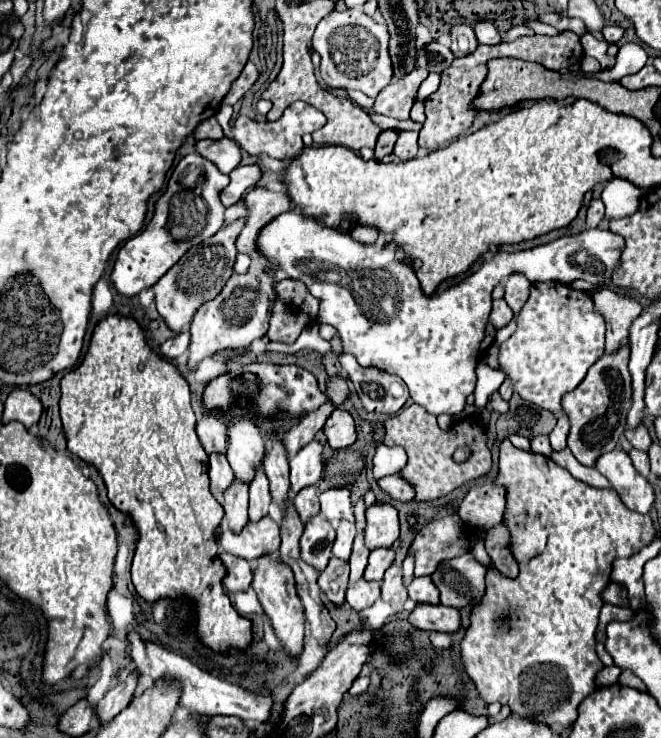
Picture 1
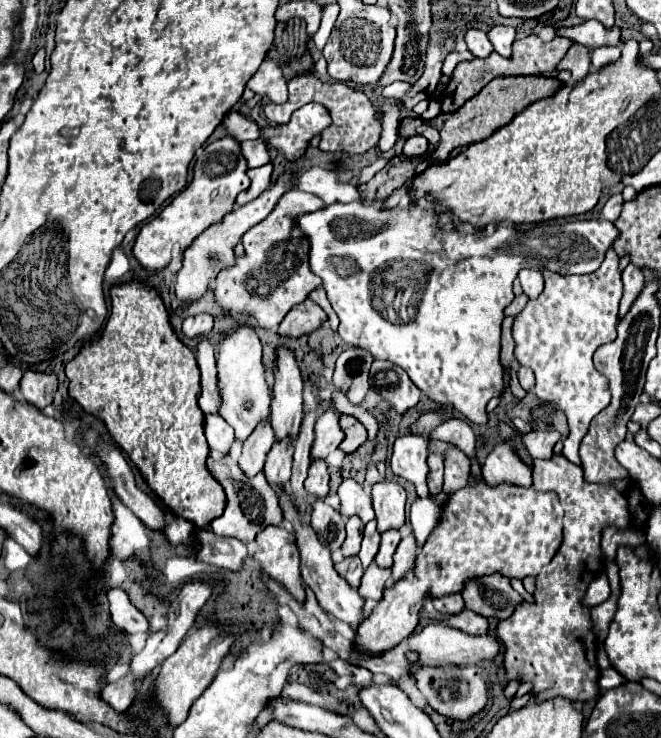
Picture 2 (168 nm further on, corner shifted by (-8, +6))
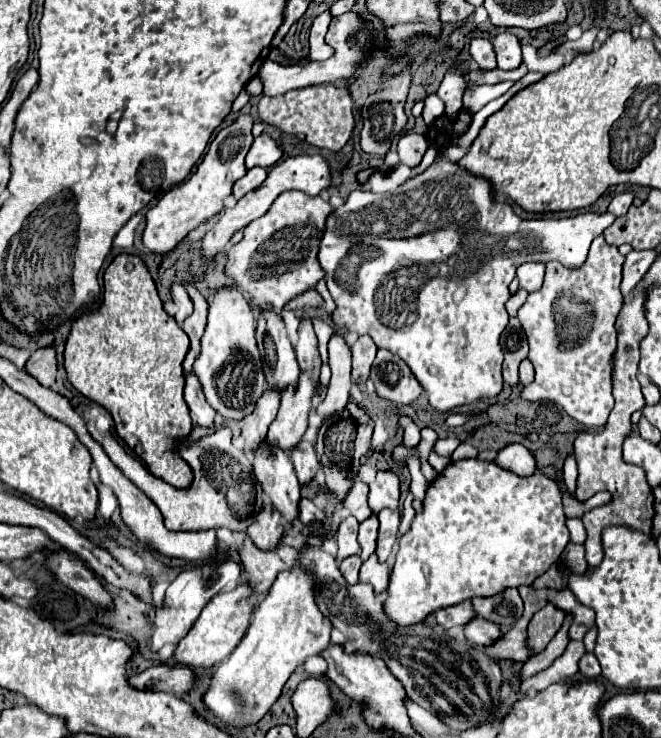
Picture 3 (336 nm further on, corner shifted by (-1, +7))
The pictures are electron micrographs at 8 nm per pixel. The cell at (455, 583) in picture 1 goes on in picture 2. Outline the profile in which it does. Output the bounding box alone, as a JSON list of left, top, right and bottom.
[462,575,524,621]

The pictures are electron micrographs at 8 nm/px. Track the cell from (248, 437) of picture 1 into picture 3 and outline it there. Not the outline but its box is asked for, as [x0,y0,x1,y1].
[193,288,265,420]

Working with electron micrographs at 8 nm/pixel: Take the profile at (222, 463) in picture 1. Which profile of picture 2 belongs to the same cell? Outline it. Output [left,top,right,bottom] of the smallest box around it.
[204,413,234,455]

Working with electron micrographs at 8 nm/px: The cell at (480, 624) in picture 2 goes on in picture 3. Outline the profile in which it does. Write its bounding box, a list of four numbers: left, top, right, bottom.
[463,616,501,648]

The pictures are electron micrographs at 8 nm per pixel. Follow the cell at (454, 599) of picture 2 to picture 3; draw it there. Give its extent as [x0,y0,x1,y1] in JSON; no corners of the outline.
[435,602,475,630]

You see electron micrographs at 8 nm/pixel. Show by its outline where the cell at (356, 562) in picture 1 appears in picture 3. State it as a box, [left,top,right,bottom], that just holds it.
[359,516,379,560]

